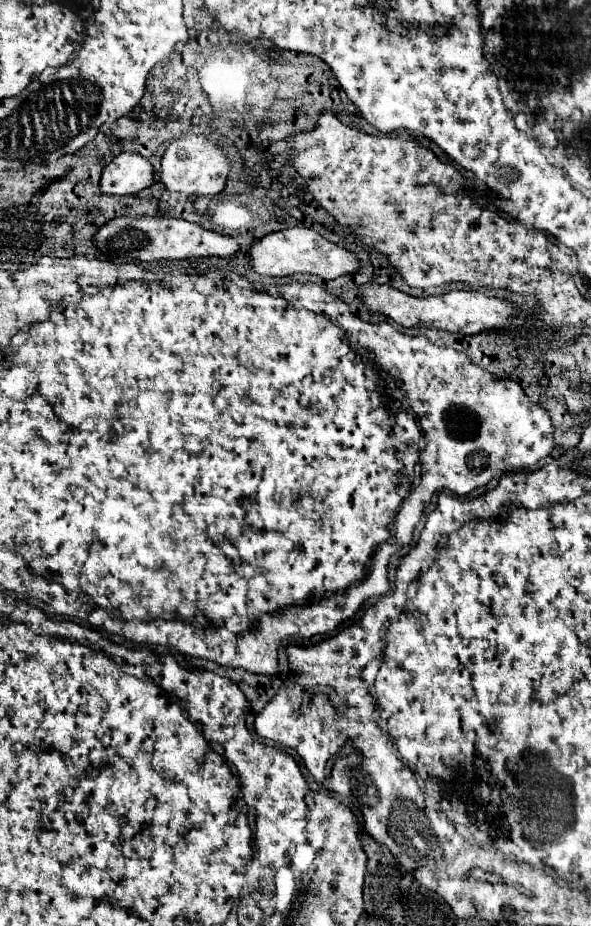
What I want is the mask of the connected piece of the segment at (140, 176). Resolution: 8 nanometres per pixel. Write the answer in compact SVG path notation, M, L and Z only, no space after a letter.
M132 152L118 154L102 172L100 190L104 194L138 194L154 182L148 158Z

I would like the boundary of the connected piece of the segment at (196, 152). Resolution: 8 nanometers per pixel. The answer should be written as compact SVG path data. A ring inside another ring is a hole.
M184 136L174 140L162 156L162 184L172 192L196 194L196 196L214 196L224 190L226 178L230 172L228 156L206 136Z

